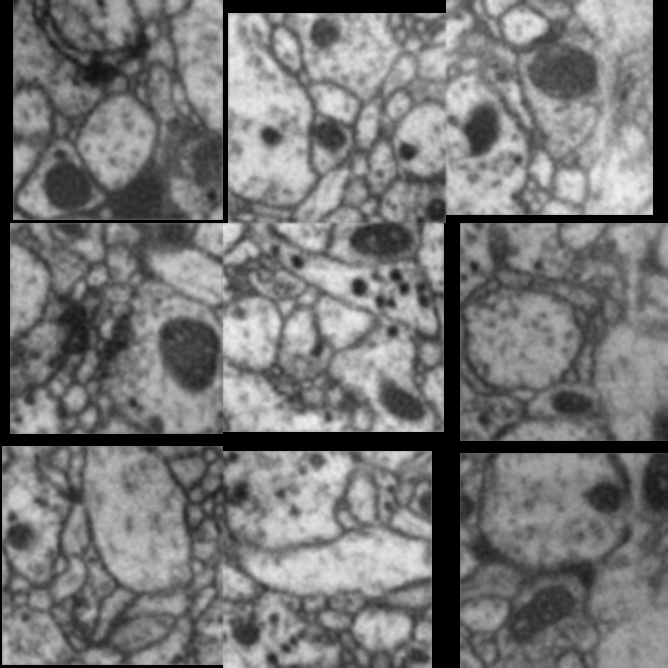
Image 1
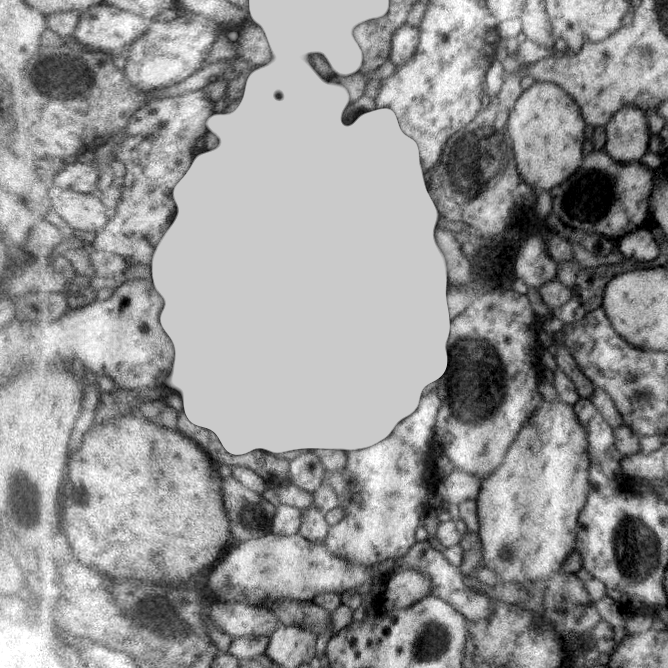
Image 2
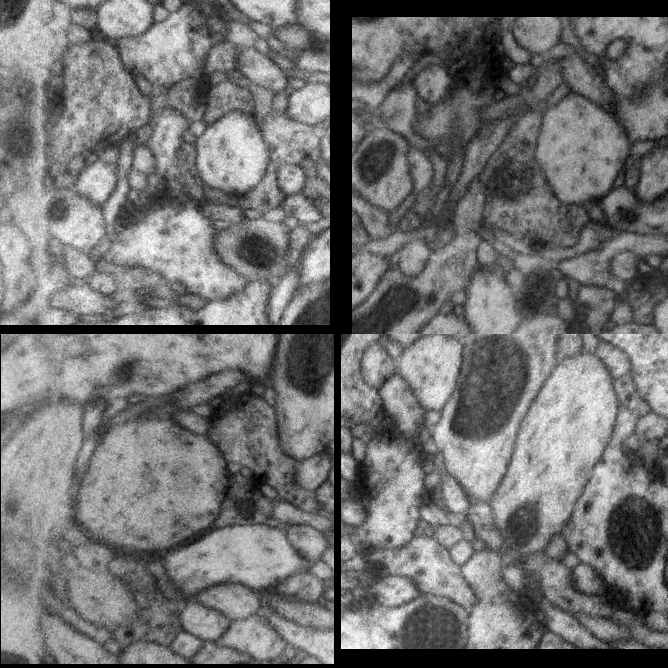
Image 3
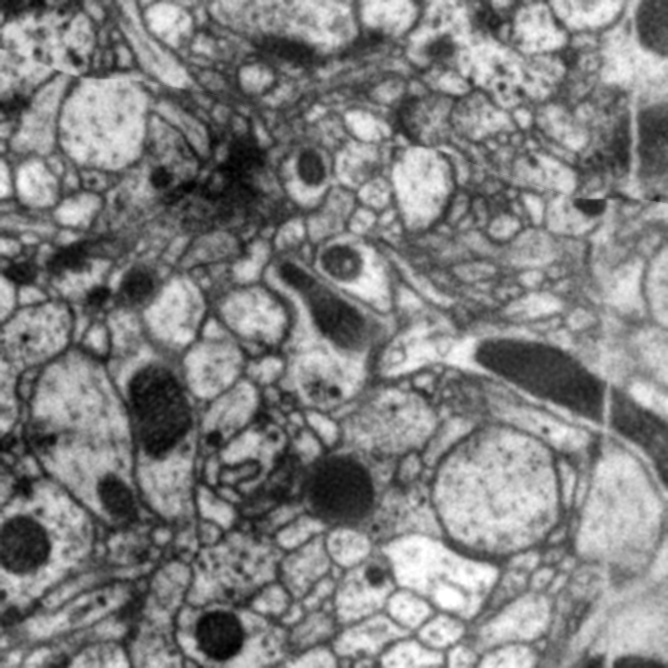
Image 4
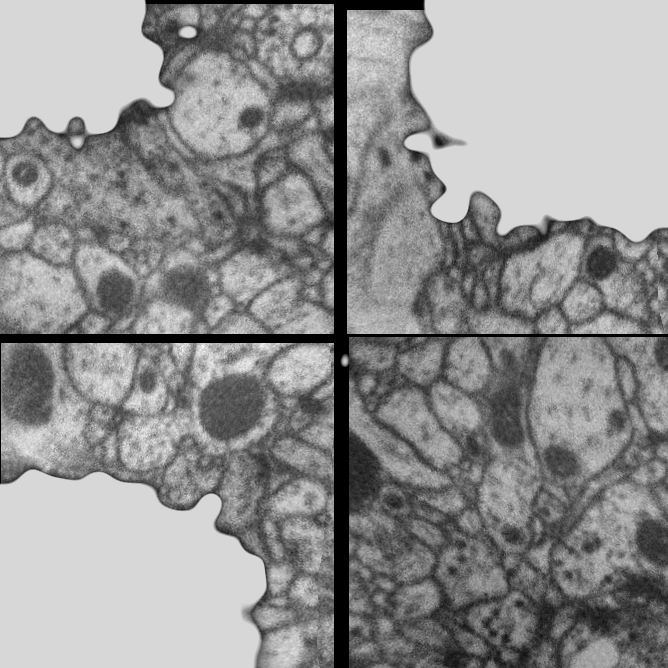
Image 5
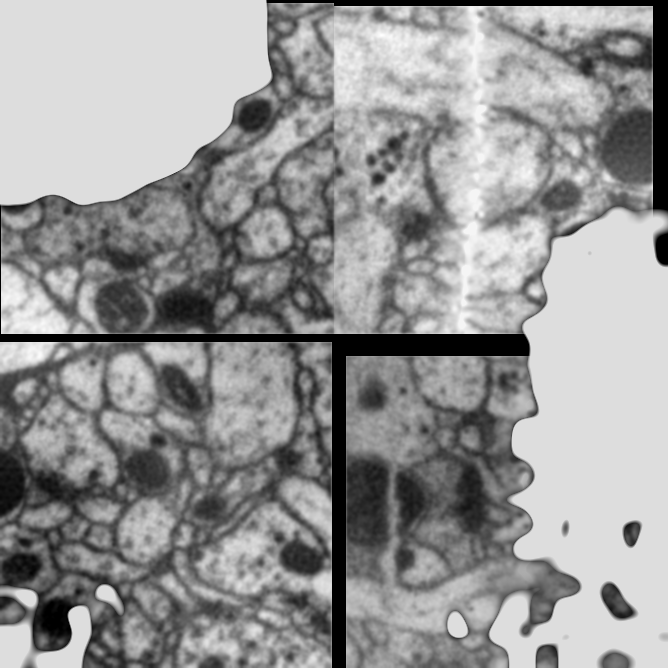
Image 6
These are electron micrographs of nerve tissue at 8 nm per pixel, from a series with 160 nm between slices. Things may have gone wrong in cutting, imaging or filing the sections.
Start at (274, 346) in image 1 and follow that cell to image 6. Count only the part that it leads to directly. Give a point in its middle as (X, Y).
(133, 385)

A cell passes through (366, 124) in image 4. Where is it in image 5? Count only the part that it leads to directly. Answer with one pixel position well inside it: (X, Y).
(307, 493)

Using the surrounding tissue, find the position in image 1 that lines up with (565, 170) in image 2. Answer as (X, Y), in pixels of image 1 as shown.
(97, 163)

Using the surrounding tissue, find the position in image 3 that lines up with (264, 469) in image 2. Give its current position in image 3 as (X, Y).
(261, 467)

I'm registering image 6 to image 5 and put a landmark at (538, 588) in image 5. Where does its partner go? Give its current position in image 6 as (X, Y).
(163, 600)

